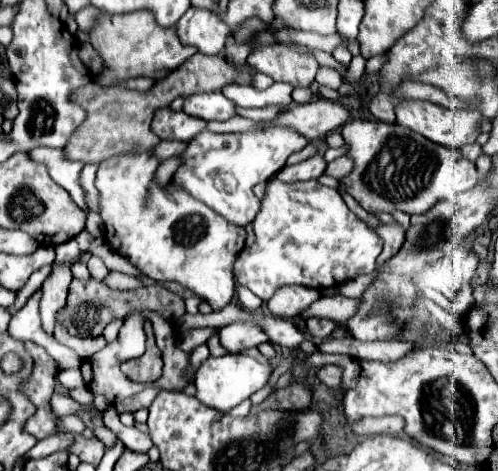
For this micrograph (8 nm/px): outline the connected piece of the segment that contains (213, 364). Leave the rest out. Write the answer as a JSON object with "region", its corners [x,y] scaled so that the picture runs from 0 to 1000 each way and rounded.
{"region":[[[456,752],[456,756],[440,756],[440,760],[420,756],[396,781],[396,794],[388,807],[392,845],[420,866],[432,866],[440,875],[460,875],[464,866],[472,866],[476,858],[496,849],[508,832],[524,828],[540,811],[540,798],[544,798],[540,777],[508,764],[504,756],[492,756],[492,752],[472,752],[472,756]]]}

